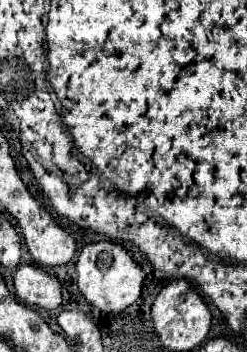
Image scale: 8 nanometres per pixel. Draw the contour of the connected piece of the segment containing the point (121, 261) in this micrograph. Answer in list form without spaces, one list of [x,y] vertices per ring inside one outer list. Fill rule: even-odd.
[[[98,241],[98,243],[86,245],[78,257],[76,273],[78,273],[76,283],[82,291],[82,295],[86,297],[88,303],[92,303],[102,313],[120,313],[126,307],[130,307],[134,301],[138,301],[138,297],[142,293],[144,273],[132,261],[128,251],[112,241]],[[94,279],[104,279],[104,281],[100,283]]]

